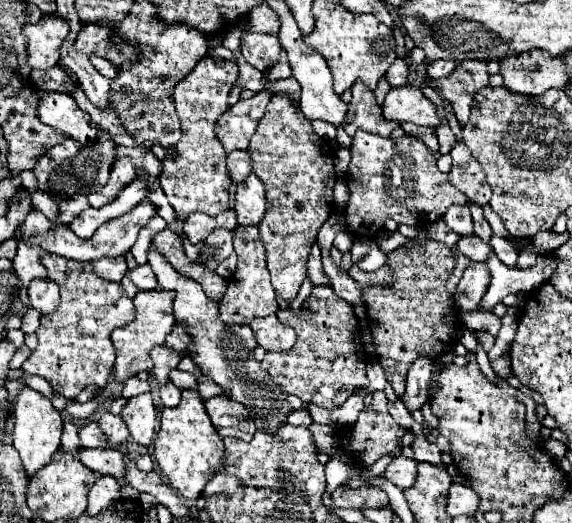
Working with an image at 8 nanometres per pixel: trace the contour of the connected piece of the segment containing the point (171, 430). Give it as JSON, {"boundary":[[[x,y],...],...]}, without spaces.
{"boundary":[[[182,390],[182,400],[176,408],[164,408],[162,410],[162,418],[160,418],[160,432],[156,434],[154,440],[154,458],[158,462],[158,466],[162,468],[162,472],[168,476],[170,486],[184,496],[186,500],[196,500],[202,492],[202,488],[206,486],[206,482],[214,476],[214,472],[222,470],[224,464],[224,442],[218,436],[216,428],[210,422],[210,416],[206,414],[204,408],[204,398],[196,392],[196,390]]]}

